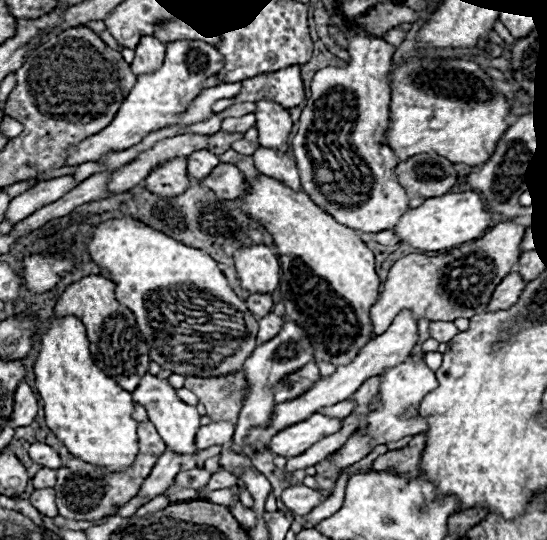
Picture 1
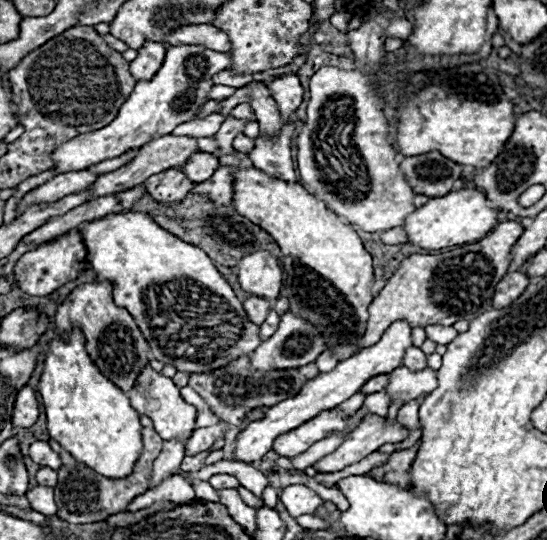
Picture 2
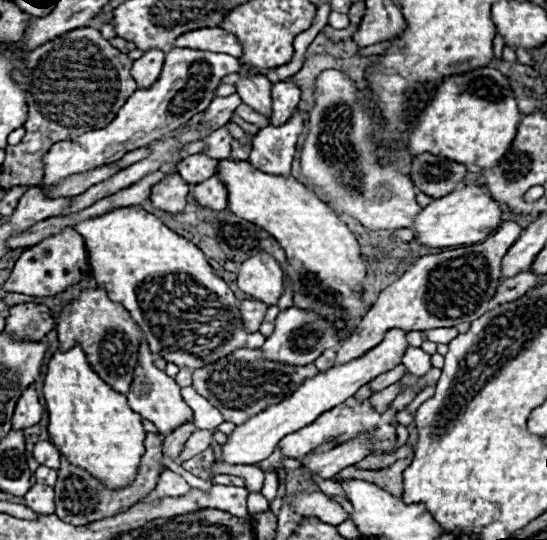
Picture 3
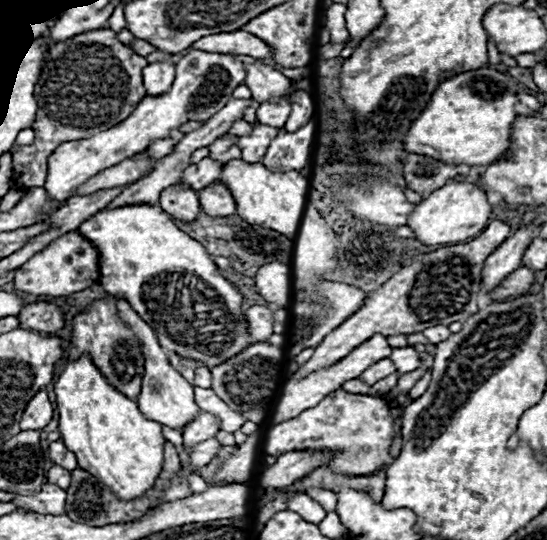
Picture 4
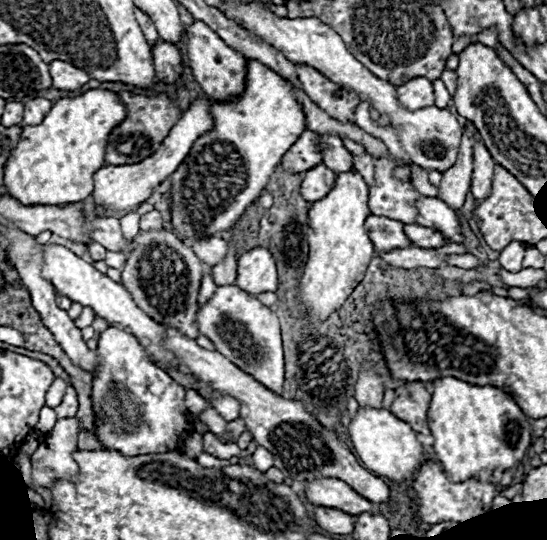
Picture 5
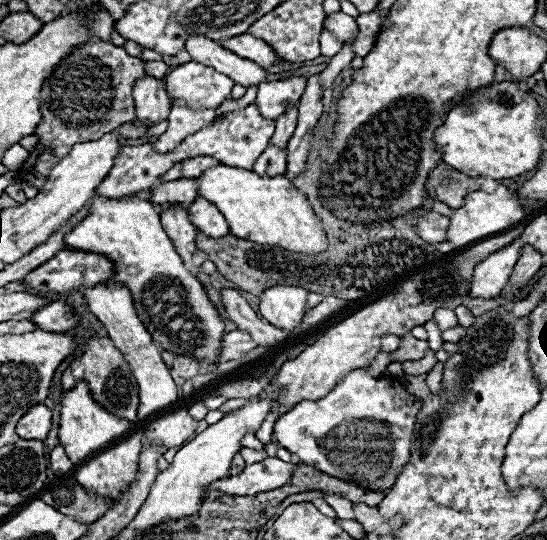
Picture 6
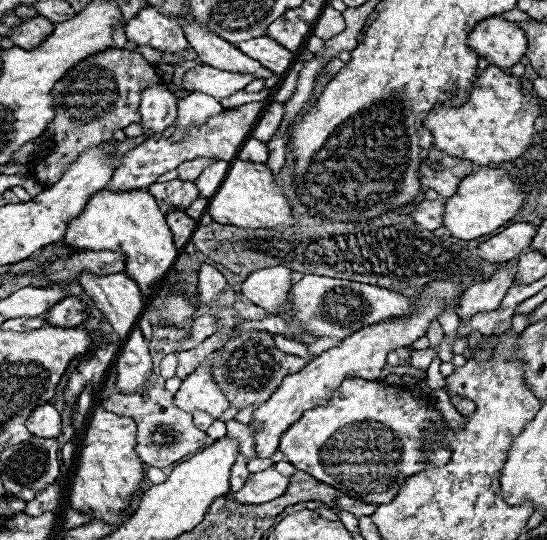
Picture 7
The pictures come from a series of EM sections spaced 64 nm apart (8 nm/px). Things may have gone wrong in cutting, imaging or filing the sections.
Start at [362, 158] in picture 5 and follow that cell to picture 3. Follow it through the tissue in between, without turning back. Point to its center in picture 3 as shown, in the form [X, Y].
[219, 144]

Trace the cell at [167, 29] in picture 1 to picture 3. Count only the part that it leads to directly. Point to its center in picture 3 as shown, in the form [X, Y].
[208, 39]

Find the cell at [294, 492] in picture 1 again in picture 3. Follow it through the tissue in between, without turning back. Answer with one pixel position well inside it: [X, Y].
[316, 504]

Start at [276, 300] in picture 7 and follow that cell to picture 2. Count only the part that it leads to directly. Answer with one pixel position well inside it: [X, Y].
[260, 274]

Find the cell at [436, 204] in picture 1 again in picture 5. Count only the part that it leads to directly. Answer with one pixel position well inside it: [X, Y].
[387, 447]

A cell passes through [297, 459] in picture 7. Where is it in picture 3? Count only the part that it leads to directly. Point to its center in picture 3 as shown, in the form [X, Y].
[341, 425]

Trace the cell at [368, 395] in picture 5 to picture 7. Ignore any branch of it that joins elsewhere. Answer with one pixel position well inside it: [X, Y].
[430, 214]

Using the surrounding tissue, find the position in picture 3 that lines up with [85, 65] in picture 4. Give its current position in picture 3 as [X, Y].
[76, 64]

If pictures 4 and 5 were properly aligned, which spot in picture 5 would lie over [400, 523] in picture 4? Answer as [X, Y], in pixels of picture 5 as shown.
[69, 476]

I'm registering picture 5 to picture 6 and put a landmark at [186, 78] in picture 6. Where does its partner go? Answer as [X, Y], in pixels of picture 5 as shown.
[438, 125]

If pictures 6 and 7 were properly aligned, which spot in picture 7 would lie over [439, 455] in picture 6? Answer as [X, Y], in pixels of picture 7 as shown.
[439, 459]

